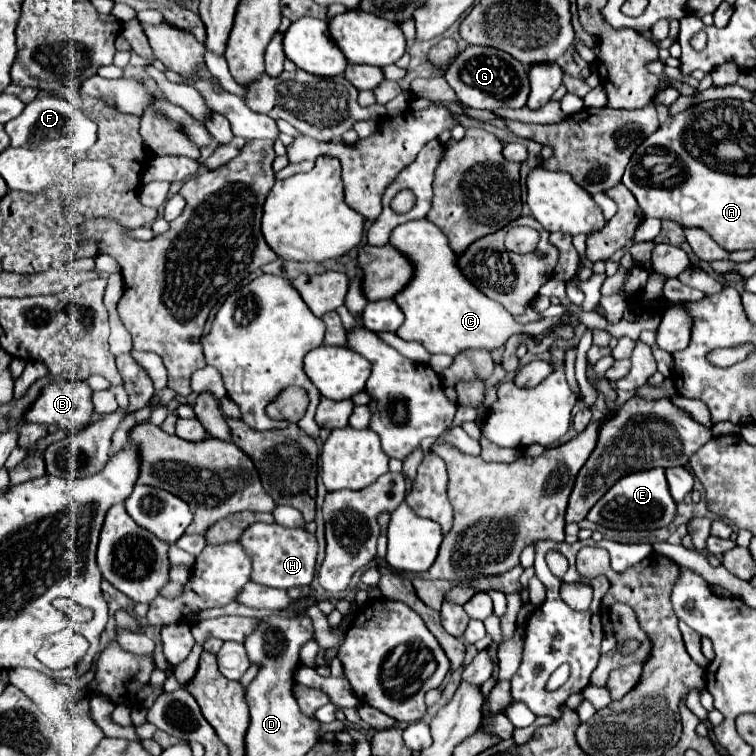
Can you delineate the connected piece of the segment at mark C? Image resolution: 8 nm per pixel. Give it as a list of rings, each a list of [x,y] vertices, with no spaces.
[[[427,219],[407,221],[391,231],[389,243],[397,247],[403,255],[415,263],[415,275],[411,283],[395,297],[401,311],[405,313],[405,323],[399,327],[397,335],[405,341],[421,343],[429,353],[459,355],[467,349],[485,349],[489,353],[497,351],[507,343],[511,335],[528,333],[533,336],[547,333],[553,325],[567,323],[577,315],[567,313],[563,317],[541,318],[526,325],[519,325],[513,315],[493,299],[487,299],[473,283],[463,279],[459,267],[455,267],[455,253],[451,251],[447,237],[437,225]]]

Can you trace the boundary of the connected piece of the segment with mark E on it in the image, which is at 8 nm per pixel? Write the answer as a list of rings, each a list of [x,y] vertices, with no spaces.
[[[661,467],[635,471],[621,477],[589,511],[587,519],[611,529],[659,529],[675,519],[675,501],[671,499],[665,471]]]

